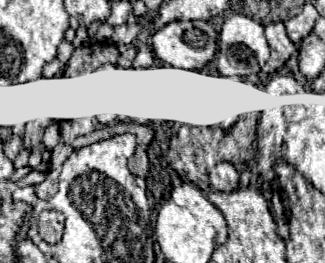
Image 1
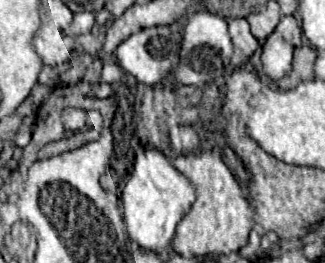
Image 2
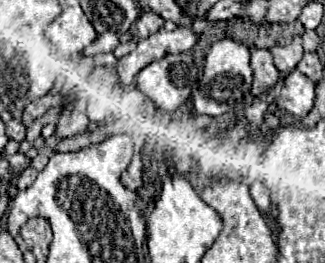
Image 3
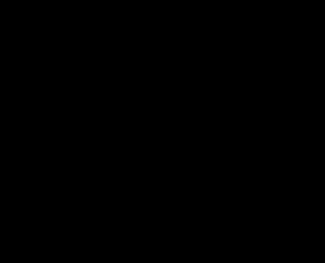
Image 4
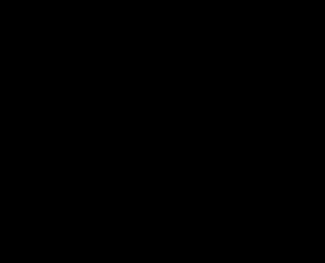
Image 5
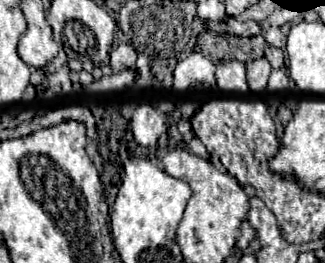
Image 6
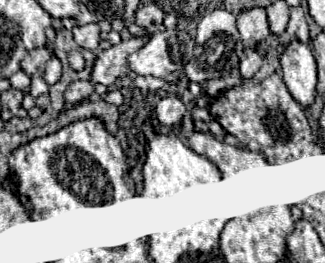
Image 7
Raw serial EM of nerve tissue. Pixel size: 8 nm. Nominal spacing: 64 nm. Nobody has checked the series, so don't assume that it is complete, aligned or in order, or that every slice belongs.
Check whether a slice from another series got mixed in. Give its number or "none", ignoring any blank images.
none

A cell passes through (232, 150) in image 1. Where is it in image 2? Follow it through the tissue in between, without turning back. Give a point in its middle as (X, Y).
(161, 109)

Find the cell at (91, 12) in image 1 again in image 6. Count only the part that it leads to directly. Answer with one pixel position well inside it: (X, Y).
(37, 47)

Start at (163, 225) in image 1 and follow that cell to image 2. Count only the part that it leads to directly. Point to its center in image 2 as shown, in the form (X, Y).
(158, 196)

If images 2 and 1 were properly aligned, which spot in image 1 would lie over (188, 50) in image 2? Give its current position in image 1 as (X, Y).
(223, 45)

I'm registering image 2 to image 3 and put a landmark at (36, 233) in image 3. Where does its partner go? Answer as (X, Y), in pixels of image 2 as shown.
(20, 243)

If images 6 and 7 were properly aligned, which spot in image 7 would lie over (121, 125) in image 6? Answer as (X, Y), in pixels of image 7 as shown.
(146, 112)

